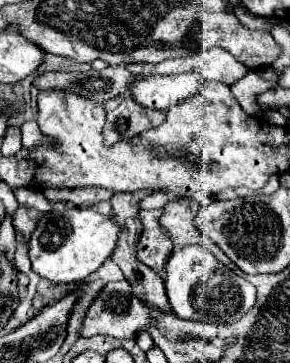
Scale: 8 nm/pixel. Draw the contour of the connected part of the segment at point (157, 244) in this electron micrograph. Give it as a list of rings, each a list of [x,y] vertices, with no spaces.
[[[161,209],[139,213],[139,219],[143,223],[143,233],[137,243],[137,259],[157,273],[163,271],[173,251],[171,239],[159,227],[159,215],[161,215]]]

